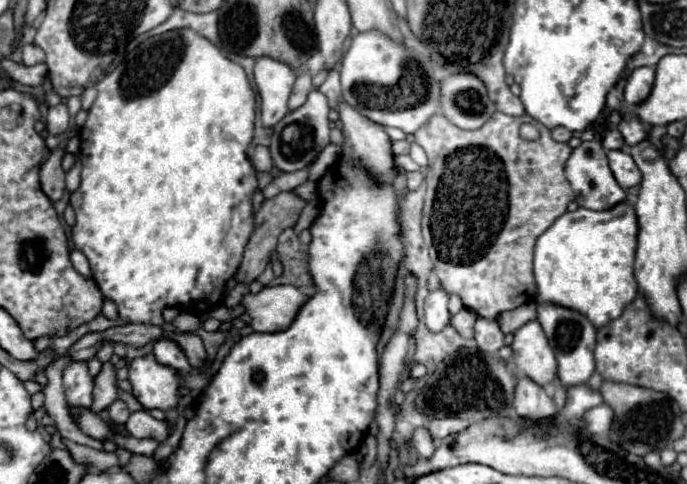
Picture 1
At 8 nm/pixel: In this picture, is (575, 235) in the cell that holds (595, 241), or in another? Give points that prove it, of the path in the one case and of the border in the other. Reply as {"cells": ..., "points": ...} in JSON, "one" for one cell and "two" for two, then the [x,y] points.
{"cells":"one","points":[[585,242]]}

